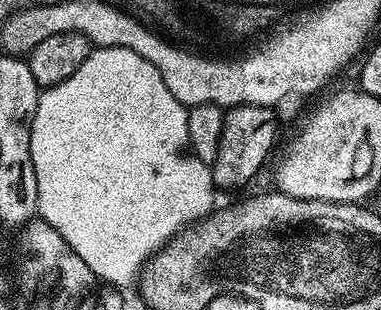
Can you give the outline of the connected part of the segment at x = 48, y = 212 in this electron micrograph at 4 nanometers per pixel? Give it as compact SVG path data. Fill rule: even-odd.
M120 46L92 49L69 80L40 93L29 140L33 172L37 172L37 214L89 264L100 283L115 288L132 285L148 258L179 231L212 213L217 187L210 165L197 160L189 149L187 112L145 56Z

